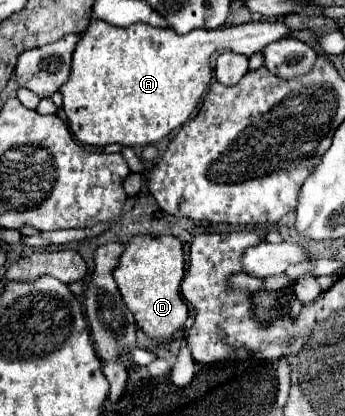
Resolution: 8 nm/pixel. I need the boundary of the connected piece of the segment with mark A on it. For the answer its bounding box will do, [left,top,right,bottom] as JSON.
[60,20,288,146]

